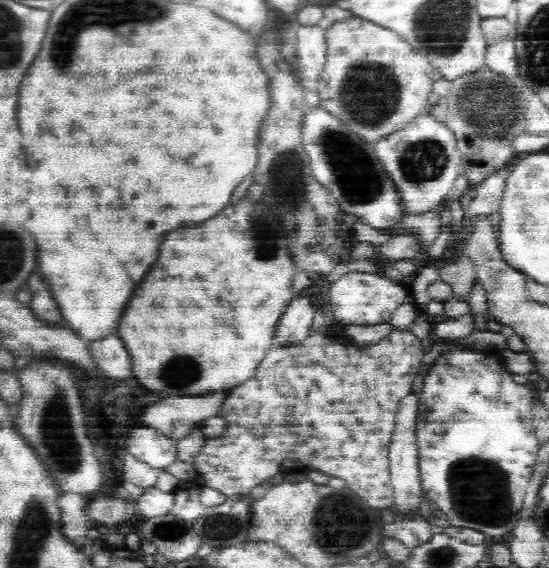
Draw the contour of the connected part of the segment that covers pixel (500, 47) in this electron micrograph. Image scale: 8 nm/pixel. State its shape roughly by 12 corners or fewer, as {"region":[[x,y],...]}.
{"region":[[512,38],[488,45],[485,66],[506,78],[517,76]]}

